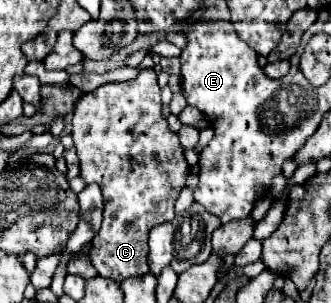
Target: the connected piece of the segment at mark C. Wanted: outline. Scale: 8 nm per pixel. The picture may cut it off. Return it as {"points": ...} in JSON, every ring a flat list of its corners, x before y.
{"points":[[144,70,134,80,106,84,90,94,82,94,74,106,72,138,80,158,80,176,86,182,96,182,102,188,104,196,104,220,98,236,92,240,94,252,90,252,90,260,100,276,112,278,116,282,150,272,148,232,156,224,174,218,174,202,186,186,186,178,190,174,190,166,184,158,184,148,178,136,168,128,160,108,160,86,156,82,154,70]]}

